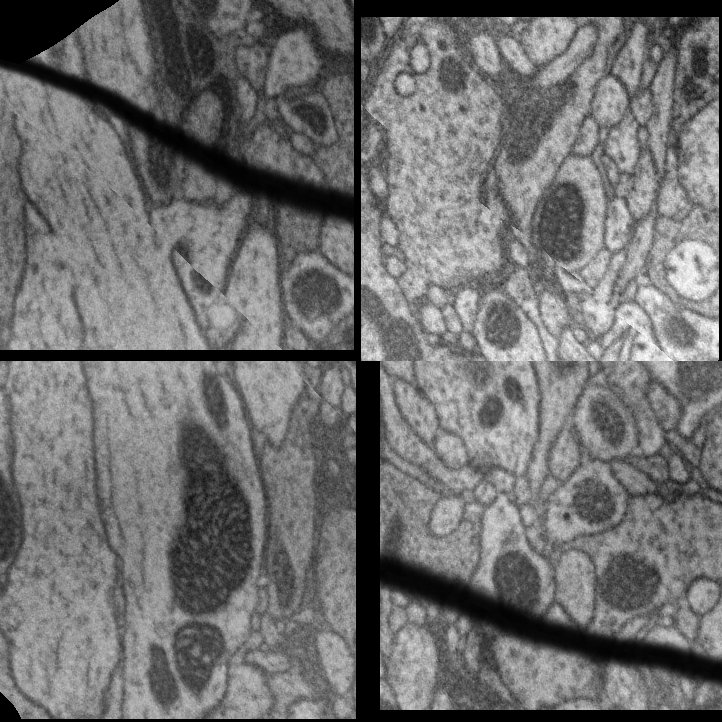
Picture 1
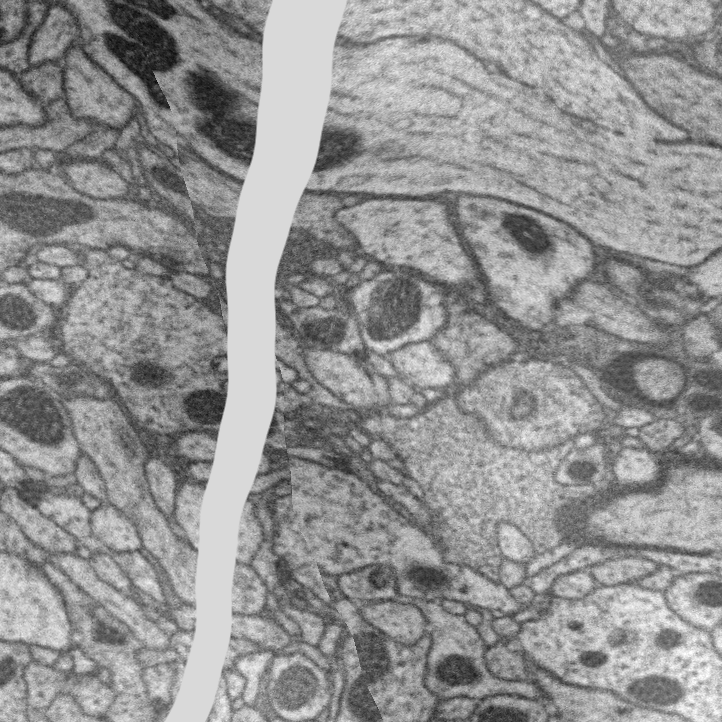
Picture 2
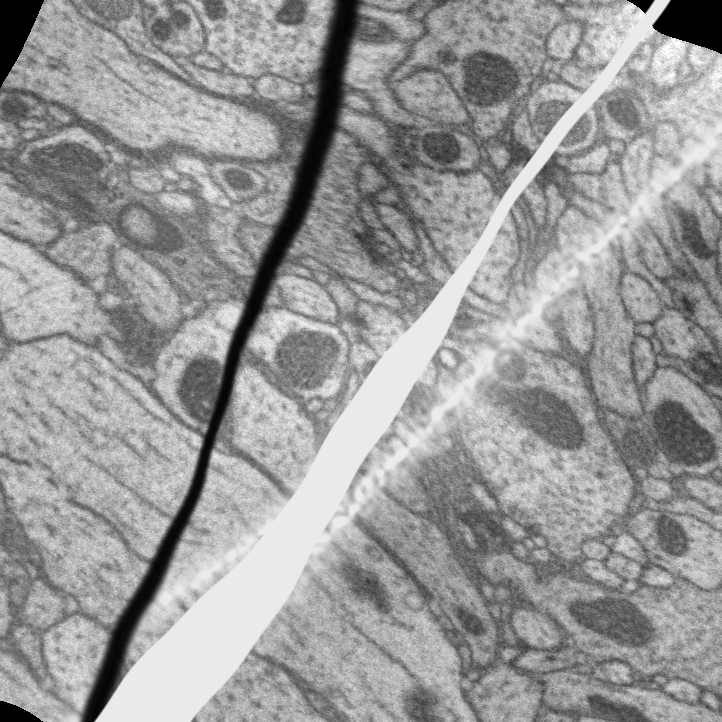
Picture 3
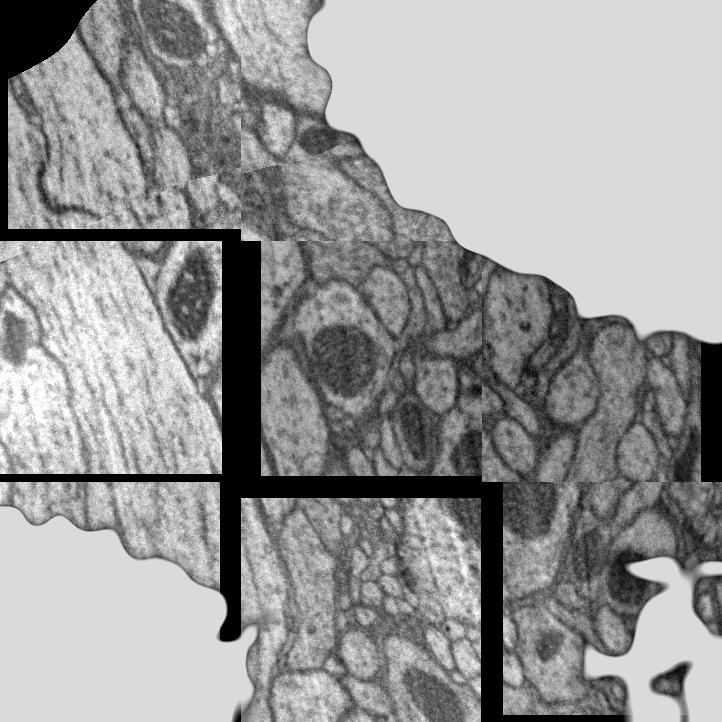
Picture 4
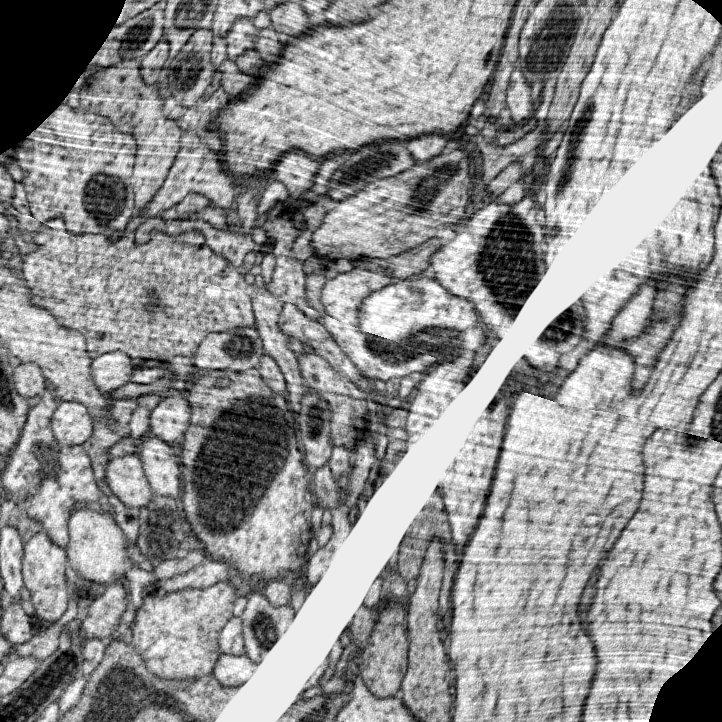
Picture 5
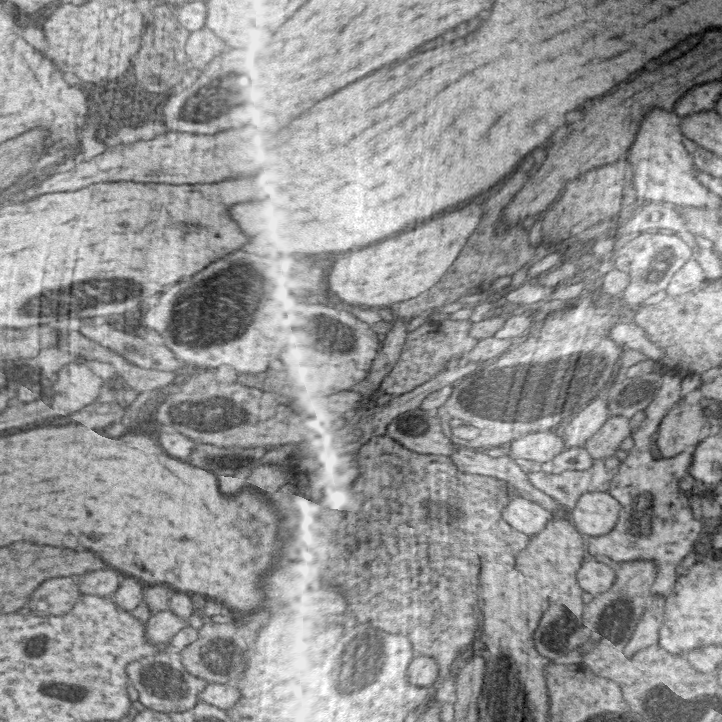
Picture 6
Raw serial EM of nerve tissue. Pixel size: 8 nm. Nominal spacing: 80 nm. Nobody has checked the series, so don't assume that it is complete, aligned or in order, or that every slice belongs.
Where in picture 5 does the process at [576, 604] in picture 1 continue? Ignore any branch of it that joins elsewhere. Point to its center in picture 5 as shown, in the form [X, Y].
[116, 90]

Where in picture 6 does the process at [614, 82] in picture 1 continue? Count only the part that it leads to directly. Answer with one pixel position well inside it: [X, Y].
[597, 512]

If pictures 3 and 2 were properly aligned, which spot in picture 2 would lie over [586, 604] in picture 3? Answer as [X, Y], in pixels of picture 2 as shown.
[68, 218]

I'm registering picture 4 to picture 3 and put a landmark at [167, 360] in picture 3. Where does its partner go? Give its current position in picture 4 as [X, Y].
[170, 265]

